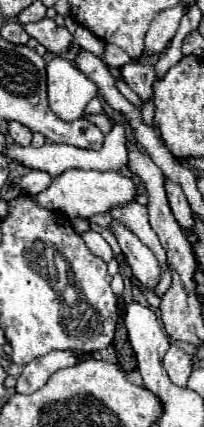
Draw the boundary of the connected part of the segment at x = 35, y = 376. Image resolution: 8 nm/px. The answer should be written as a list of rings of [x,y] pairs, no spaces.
[[[52,351],[40,359],[34,359],[32,363],[28,363],[24,367],[22,375],[18,377],[16,391],[18,393],[38,391],[54,371],[76,365],[76,359],[78,359],[78,355],[74,355],[72,351]]]

